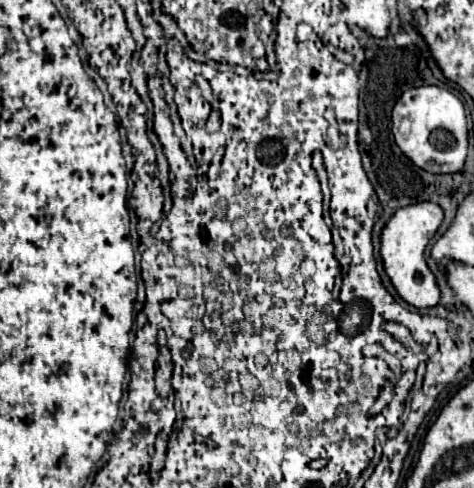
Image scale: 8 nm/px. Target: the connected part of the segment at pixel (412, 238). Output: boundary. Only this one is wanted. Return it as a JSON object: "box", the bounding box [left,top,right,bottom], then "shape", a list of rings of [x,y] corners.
{"box":[380,201,444,309],"shape":[[[422,201],[422,203],[398,209],[388,219],[388,223],[384,225],[384,229],[380,233],[380,257],[384,263],[384,273],[388,275],[396,293],[416,309],[434,307],[440,299],[436,279],[424,261],[424,249],[426,249],[428,241],[434,237],[434,233],[438,231],[442,217],[444,217],[444,213],[436,203]]]}

